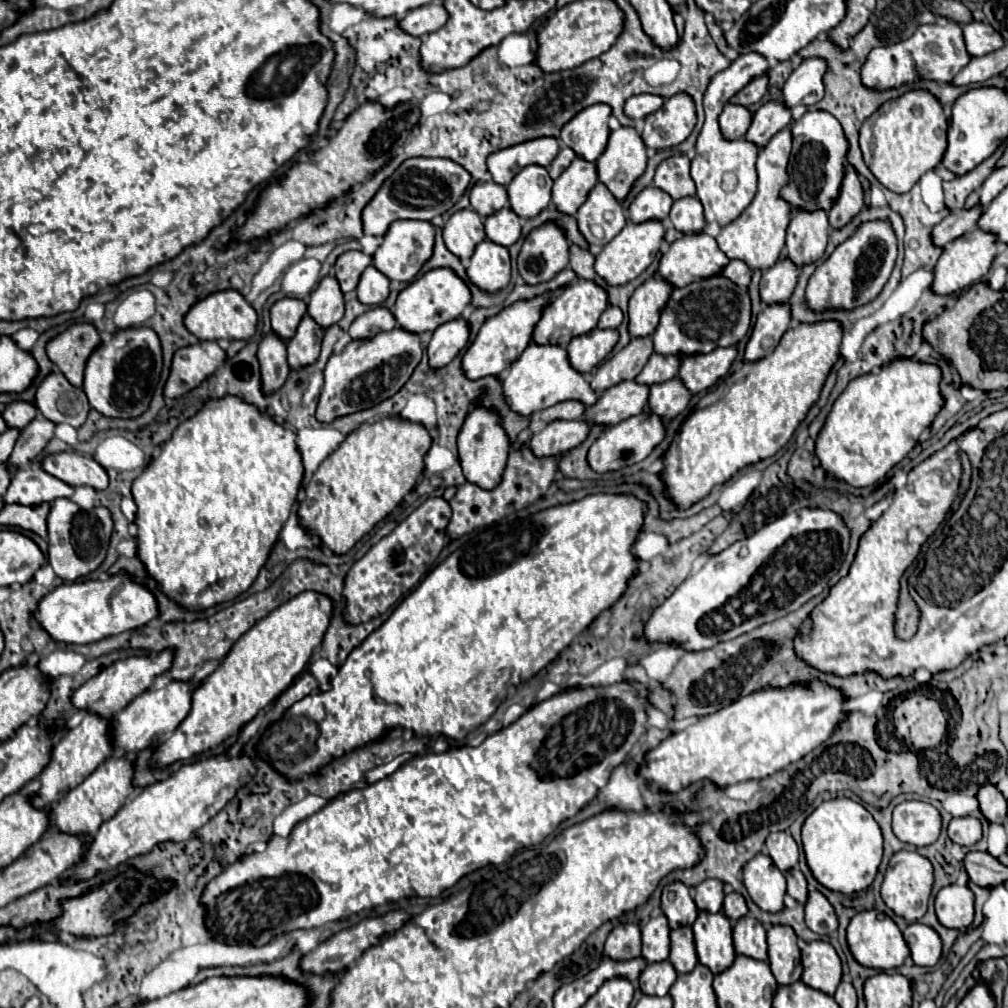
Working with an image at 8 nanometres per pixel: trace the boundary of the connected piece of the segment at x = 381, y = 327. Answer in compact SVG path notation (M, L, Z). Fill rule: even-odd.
M376 306L376 308L368 310L366 314L362 314L362 316L358 316L354 320L354 324L350 326L350 336L354 340L370 338L370 336L374 336L378 332L392 330L394 326L396 326L394 314L386 306Z

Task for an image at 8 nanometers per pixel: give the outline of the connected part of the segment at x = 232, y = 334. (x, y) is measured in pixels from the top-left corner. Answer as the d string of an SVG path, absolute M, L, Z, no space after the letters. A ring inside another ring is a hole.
M220 290L198 300L186 314L184 326L198 340L248 340L256 332L256 312L238 290Z

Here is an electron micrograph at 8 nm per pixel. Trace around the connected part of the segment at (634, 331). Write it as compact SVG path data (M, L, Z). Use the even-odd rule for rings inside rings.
M660 274L650 276L642 286L638 286L638 290L634 290L628 308L630 336L654 334L660 320L660 312L664 310L670 294L672 286Z

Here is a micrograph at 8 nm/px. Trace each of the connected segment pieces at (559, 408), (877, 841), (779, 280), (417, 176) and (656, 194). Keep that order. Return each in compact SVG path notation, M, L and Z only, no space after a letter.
M566 400L566 402L558 402L558 404L538 412L538 416L544 422L552 422L552 420L558 420L558 418L562 418L562 420L578 420L584 414L584 408L586 406L582 402L578 402L578 400Z
M850 798L822 802L804 822L804 854L814 878L828 890L854 894L868 888L882 862L882 832L872 814Z
M786 254L780 256L780 260L770 266L770 270L764 270L762 280L760 280L760 296L768 304L776 302L788 302L792 296L796 282L798 282L800 266L794 266Z
M408 158L404 160L396 172L386 178L374 198L362 210L364 234L384 236L388 226L394 220L412 218L412 220L432 220L442 212L450 210L464 190L470 186L470 174L456 162L448 158Z
M646 186L632 200L632 204L628 208L628 216L632 222L646 222L652 218L664 220L670 212L672 202L674 200L664 190L658 190L656 186Z

